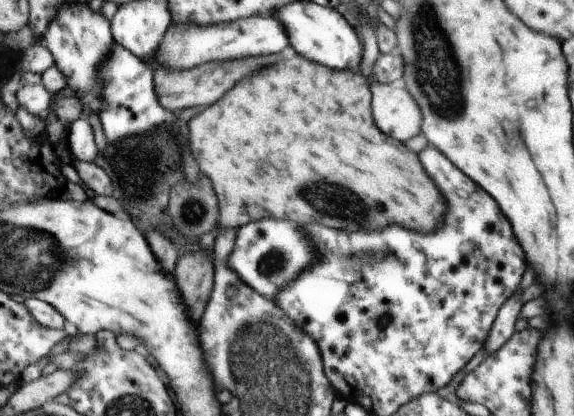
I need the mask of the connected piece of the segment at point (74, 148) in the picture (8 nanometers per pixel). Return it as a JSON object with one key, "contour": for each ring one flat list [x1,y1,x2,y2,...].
{"contour":[[82,117,69,124,67,147,73,157,85,162,93,162,98,148,94,142,94,132,87,117]]}

